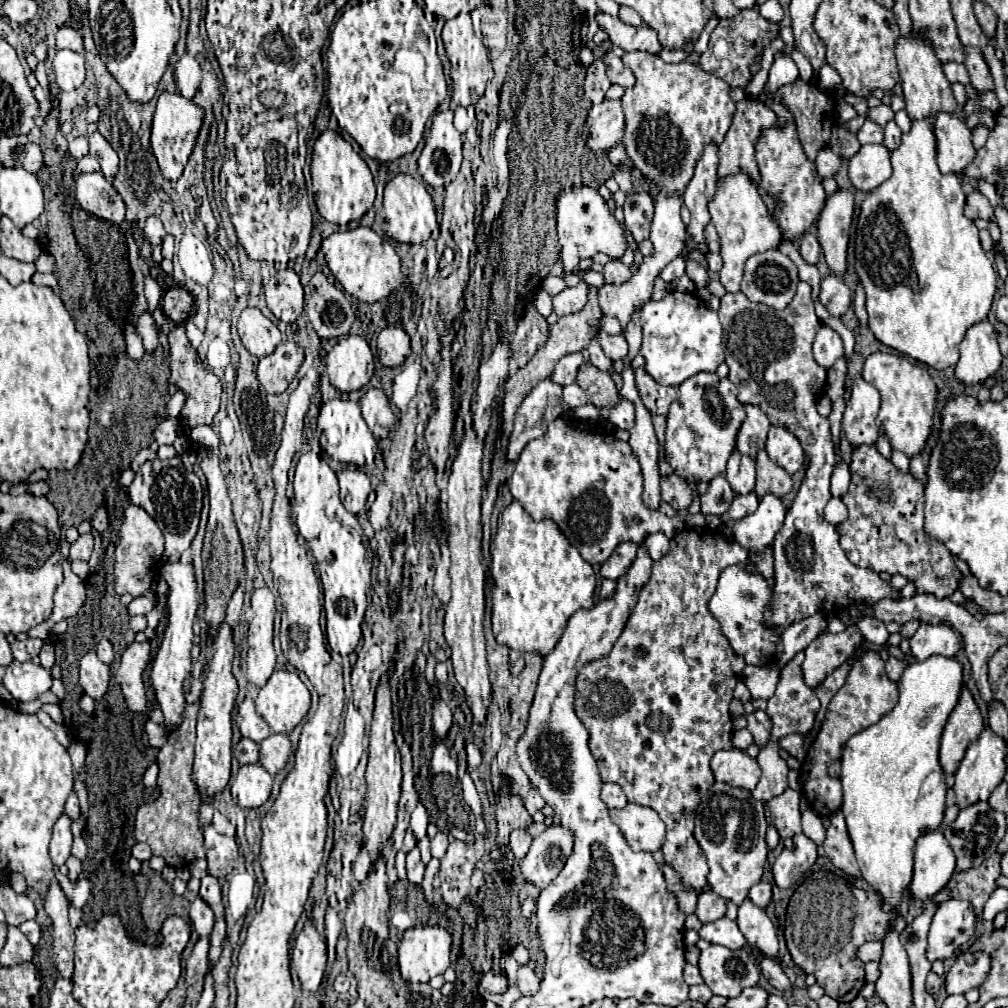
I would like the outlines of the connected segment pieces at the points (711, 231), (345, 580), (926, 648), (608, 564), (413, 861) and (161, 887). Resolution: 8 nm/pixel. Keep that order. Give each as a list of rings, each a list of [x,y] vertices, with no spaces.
[[[708,224],[704,234],[706,234],[706,244],[708,244],[710,252],[718,252],[718,250],[720,250],[720,238],[718,238],[716,228],[712,228],[712,224]]]
[[[316,452],[302,454],[296,464],[292,512],[298,532],[308,542],[320,570],[328,644],[340,656],[348,656],[362,638],[360,626],[364,622],[366,592],[371,586],[373,553],[366,548],[364,530],[358,524],[358,518],[348,512],[338,498],[338,478],[334,470]]]
[[[920,624],[910,638],[910,652],[916,660],[926,660],[934,654],[956,656],[960,650],[960,638],[948,624]]]
[[[634,542],[620,544],[616,548],[616,552],[612,552],[612,556],[602,564],[600,576],[602,578],[612,578],[612,580],[620,578],[630,568],[630,564],[634,562],[636,550],[638,550],[638,544],[634,544]]]
[[[414,846],[408,856],[406,856],[406,872],[408,872],[408,880],[414,884],[422,882],[422,874],[424,874],[424,864],[420,860],[420,850],[418,846]]]
[[[142,862],[142,874],[150,878],[148,892],[142,900],[142,918],[146,926],[154,932],[158,932],[168,916],[180,916],[182,920],[188,920],[188,906],[190,902],[184,896],[176,896],[172,892],[172,886],[162,880],[158,872],[154,872],[148,862]]]

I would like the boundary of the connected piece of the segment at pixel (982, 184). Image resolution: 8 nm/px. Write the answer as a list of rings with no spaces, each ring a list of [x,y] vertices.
[[[978,178],[976,182],[978,182],[978,190],[980,190],[988,200],[990,200],[990,204],[992,204],[992,206],[998,206],[998,204],[1002,202],[1002,198],[998,196],[996,188],[994,188],[990,182],[986,182],[986,180],[982,180],[982,178]]]

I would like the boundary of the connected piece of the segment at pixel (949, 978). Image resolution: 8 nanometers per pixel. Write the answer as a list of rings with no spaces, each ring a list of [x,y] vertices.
[[[982,952],[960,954],[946,974],[946,992],[948,994],[966,994],[972,988],[978,988],[990,970],[990,958]]]

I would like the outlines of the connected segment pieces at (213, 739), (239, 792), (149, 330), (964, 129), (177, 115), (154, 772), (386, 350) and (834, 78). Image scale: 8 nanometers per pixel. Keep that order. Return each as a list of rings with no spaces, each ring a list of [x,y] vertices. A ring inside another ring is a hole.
[[[224,622],[218,628],[218,634],[212,642],[212,660],[208,676],[204,680],[204,690],[200,696],[200,714],[198,714],[198,738],[196,738],[196,758],[192,766],[192,780],[198,788],[202,800],[218,796],[230,780],[230,760],[232,760],[232,708],[238,696],[238,684],[232,676],[234,660],[234,642],[232,630]]]
[[[260,764],[240,766],[236,778],[232,780],[232,798],[244,810],[262,806],[270,798],[270,792],[272,776]]]
[[[142,314],[140,316],[140,320],[138,320],[138,332],[142,336],[144,350],[148,354],[152,354],[158,348],[158,330],[156,330],[156,324],[154,324],[152,314]]]
[[[940,112],[934,118],[932,130],[936,136],[936,160],[940,172],[968,180],[964,168],[974,160],[976,150],[972,146],[972,130],[966,126],[964,118]]]
[[[168,92],[160,94],[158,104],[156,104],[154,122],[152,122],[150,142],[152,142],[154,156],[160,164],[160,170],[166,180],[176,182],[182,176],[182,170],[188,162],[188,156],[194,150],[194,142],[196,142],[196,136],[202,126],[202,114],[204,114],[204,110],[200,106],[196,106],[192,100],[182,98],[180,94],[168,94]]]
[[[156,762],[146,770],[146,774],[144,774],[144,794],[150,794],[152,790],[154,790],[154,786],[156,786],[156,778],[158,778],[158,766],[156,766]]]
[[[400,326],[384,328],[378,334],[376,350],[382,366],[388,366],[388,368],[402,366],[404,360],[410,356],[410,338]]]
[[[824,64],[824,66],[820,68],[818,78],[820,78],[820,86],[822,86],[822,88],[826,88],[826,90],[832,90],[832,88],[834,88],[834,84],[838,86],[838,84],[842,82],[842,80],[840,80],[840,76],[834,72],[834,68],[832,68],[830,64]]]

